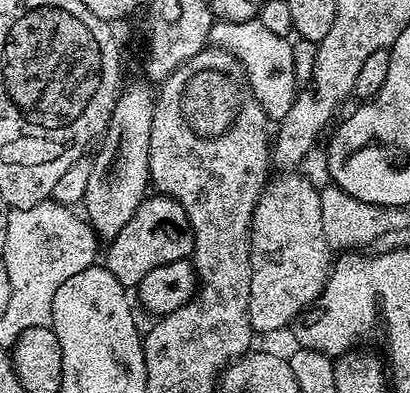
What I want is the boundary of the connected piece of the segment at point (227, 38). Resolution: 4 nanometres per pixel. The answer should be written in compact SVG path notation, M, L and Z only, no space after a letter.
M216 19L211 26L210 43L217 48L224 48L229 54L235 56L235 60L242 66L243 74L251 93L257 98L257 102L263 105L268 121L278 122L282 120L284 112L289 110L289 106L294 102L297 89L297 77L295 75L295 53L293 44L286 36L278 36L270 30L265 30L261 26L259 19L246 20L245 22L229 22L228 20Z

